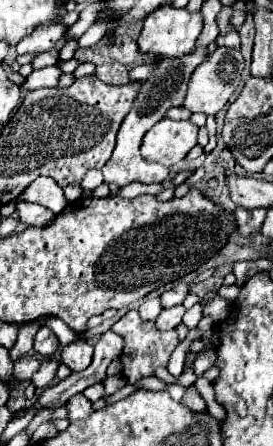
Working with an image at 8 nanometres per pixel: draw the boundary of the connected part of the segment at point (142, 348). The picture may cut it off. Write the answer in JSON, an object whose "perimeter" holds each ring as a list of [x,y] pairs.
{"perimeter":[[[128,311],[124,317],[120,317],[120,321],[114,323],[112,331],[124,337],[124,351],[122,351],[120,359],[122,359],[124,375],[128,377],[128,383],[136,383],[142,377],[154,375],[156,367],[166,367],[166,363],[170,359],[170,353],[180,343],[174,329],[158,331],[154,327],[154,321],[142,321],[138,311]]]}

